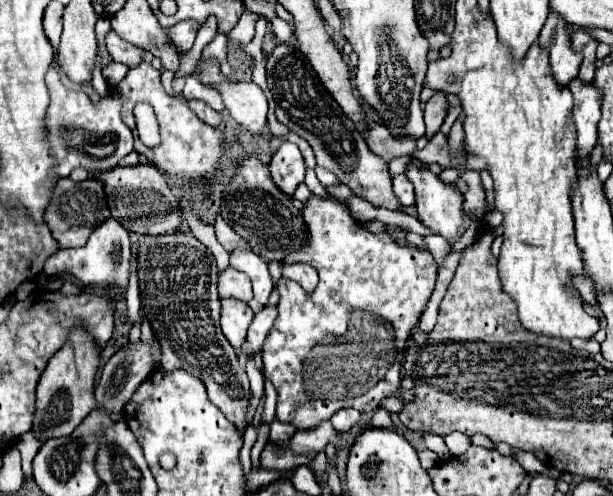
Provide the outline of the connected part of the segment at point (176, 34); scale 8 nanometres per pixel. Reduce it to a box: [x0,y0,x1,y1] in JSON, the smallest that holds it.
[167,20,199,54]

